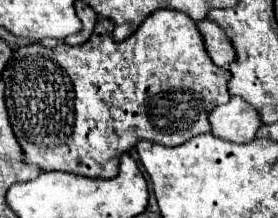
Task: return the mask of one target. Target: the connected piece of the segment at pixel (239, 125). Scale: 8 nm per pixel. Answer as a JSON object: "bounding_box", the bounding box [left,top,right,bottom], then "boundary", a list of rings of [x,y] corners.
{"bounding_box":[211,97,261,143],"boundary":[[[231,97],[229,103],[217,105],[211,115],[211,133],[231,143],[249,143],[261,127],[259,113],[241,97]]]}

